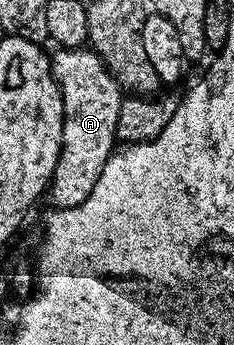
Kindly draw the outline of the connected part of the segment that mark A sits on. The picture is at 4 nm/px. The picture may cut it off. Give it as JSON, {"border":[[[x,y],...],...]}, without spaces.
{"border":[[[85,46],[81,48],[61,48],[59,47],[53,55],[50,56],[50,69],[54,71],[56,82],[62,91],[62,101],[64,102],[64,122],[62,123],[62,149],[60,150],[60,158],[56,162],[56,170],[50,179],[50,187],[48,189],[48,200],[54,203],[55,209],[71,208],[72,206],[80,206],[80,202],[84,202],[88,198],[88,194],[92,194],[92,190],[96,186],[96,182],[100,178],[100,174],[104,170],[104,166],[108,162],[108,158],[114,155],[116,151],[116,141],[118,135],[116,134],[116,118],[120,118],[120,106],[124,99],[124,93],[120,85],[116,82],[116,78],[106,69],[106,64],[98,55],[94,53],[94,49]]]}

